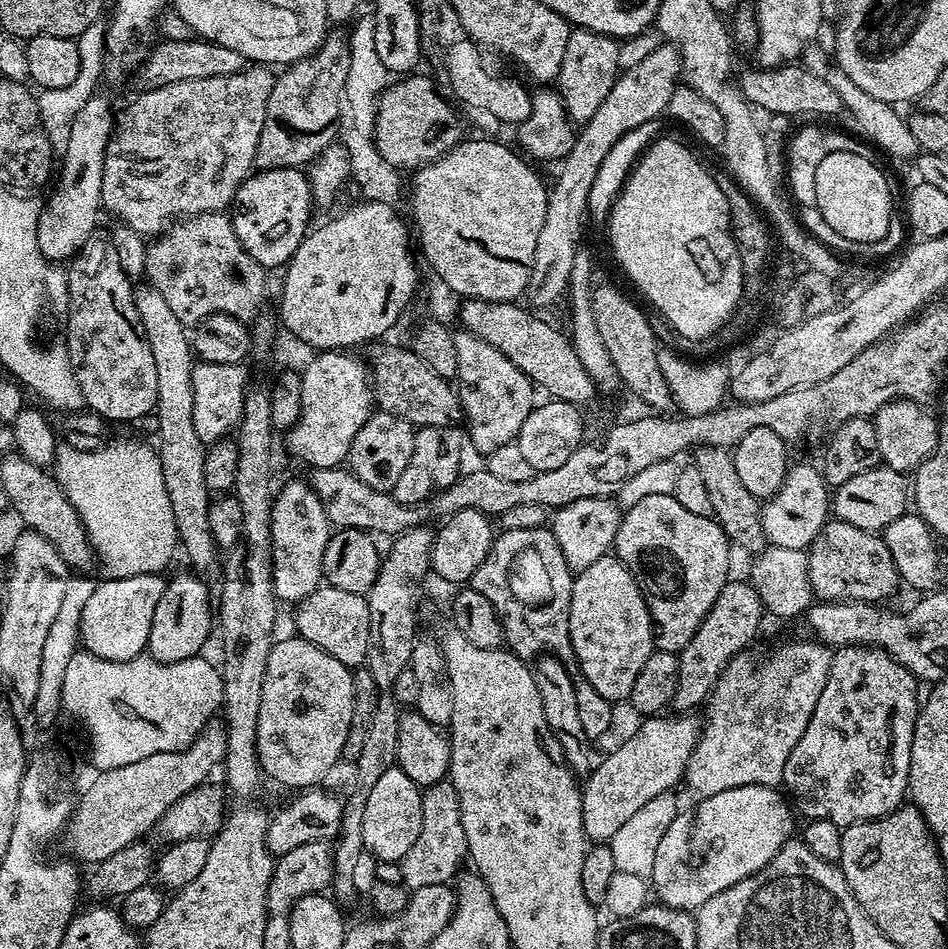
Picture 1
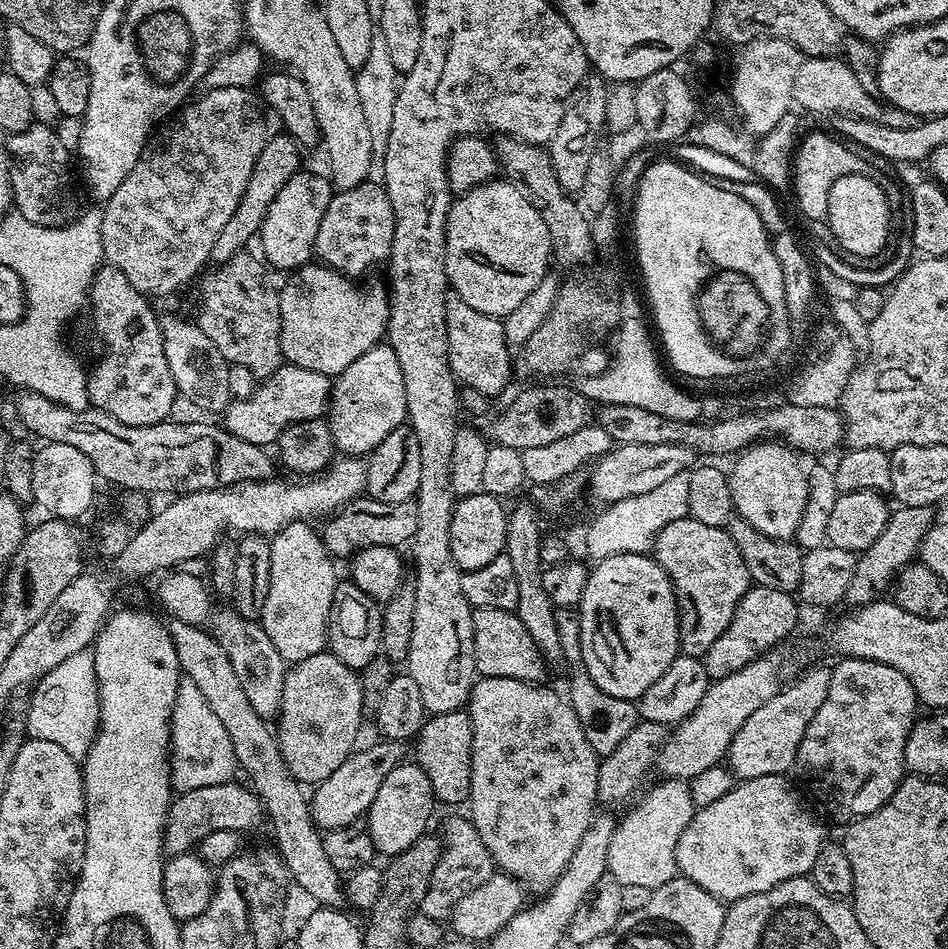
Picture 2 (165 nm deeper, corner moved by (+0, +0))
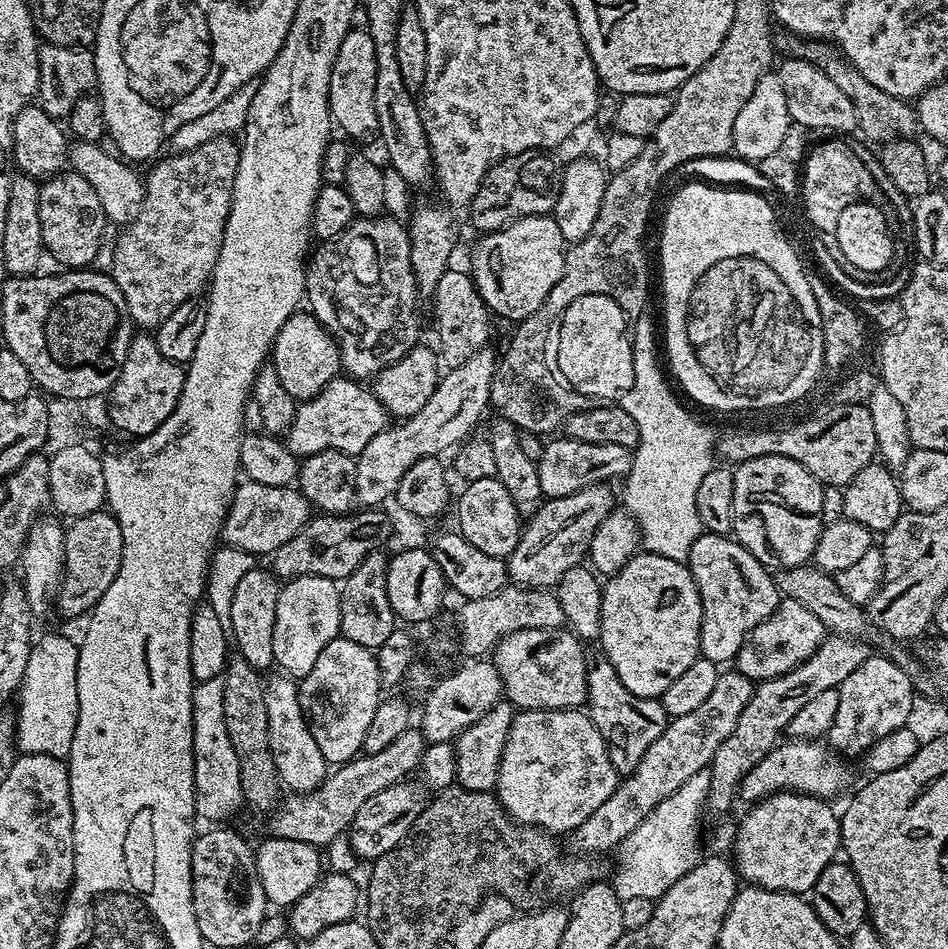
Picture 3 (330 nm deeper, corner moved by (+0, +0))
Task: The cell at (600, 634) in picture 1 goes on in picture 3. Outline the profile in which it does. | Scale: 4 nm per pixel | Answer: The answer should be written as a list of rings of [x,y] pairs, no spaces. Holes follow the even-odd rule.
[[[641,551],[603,581],[598,647],[630,694],[657,699],[700,655],[702,598],[687,563]]]

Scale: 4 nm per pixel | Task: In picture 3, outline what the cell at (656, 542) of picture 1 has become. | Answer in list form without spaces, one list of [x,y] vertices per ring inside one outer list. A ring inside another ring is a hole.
[[[705,531],[690,546],[690,554],[686,561],[692,572],[694,582],[702,598],[702,630],[700,631],[700,655],[711,664],[724,666],[727,662],[735,661],[738,650],[746,642],[746,638],[781,602],[781,594],[776,585],[773,573],[764,566],[749,550],[744,548],[735,538],[720,536],[716,532]],[[744,572],[752,572],[752,584],[744,577]]]

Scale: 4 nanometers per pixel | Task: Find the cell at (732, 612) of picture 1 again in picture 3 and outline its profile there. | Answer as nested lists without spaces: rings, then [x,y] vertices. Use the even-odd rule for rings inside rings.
[[[781,599],[780,604],[746,638],[744,645],[738,650],[734,661],[735,671],[742,673],[753,682],[778,678],[790,670],[794,670],[823,642],[826,629],[822,622],[818,622],[816,615],[811,610],[806,610],[802,602]]]

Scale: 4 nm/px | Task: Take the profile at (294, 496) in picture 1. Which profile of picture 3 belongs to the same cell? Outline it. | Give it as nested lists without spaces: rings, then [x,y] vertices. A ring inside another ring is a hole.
[[[298,576],[278,594],[274,618],[274,664],[281,673],[302,678],[314,670],[318,654],[340,635],[340,589],[337,581],[321,576]]]

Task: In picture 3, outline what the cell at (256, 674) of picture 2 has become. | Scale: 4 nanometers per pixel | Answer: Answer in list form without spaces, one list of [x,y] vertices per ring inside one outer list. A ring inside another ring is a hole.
[[[284,674],[277,677],[277,680],[269,679],[264,689],[266,722],[270,725],[270,754],[274,754],[274,766],[280,775],[280,783],[289,793],[312,792],[324,781],[330,765],[322,758],[322,750],[318,750],[314,734],[310,734],[310,726],[300,705],[297,681]]]

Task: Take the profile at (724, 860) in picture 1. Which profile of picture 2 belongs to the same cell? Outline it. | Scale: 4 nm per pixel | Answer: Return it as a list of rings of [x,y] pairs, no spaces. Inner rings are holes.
[[[783,775],[742,780],[718,802],[696,808],[676,847],[679,875],[725,902],[762,894],[790,878],[808,876],[826,836],[788,779]]]

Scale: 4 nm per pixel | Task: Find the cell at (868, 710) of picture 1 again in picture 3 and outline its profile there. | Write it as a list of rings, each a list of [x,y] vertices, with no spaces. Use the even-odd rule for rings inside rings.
[[[868,655],[866,662],[839,686],[838,710],[826,737],[828,747],[845,758],[863,757],[868,749],[886,738],[886,734],[905,727],[914,697],[912,680],[910,673],[899,668],[887,655]]]

